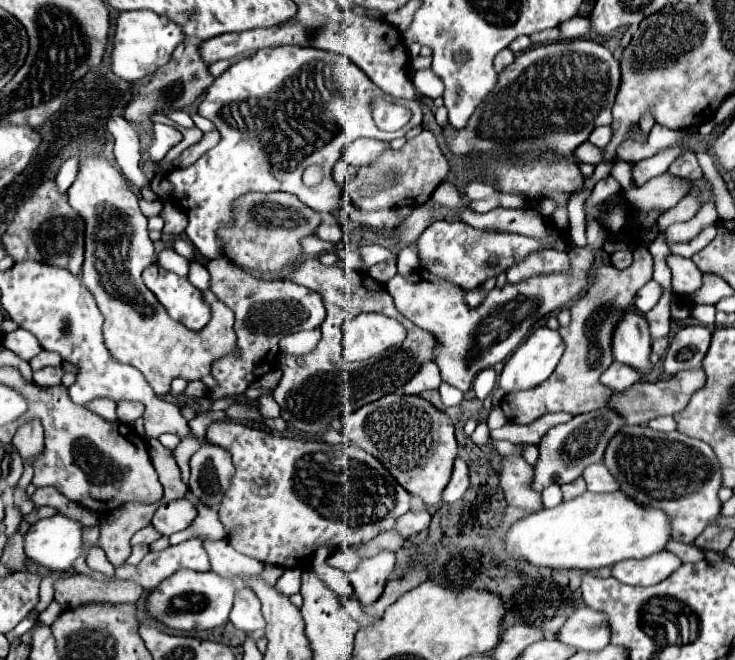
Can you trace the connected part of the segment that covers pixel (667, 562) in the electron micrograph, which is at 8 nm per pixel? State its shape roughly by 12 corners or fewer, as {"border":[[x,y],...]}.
{"border":[[660,551],[644,561],[620,561],[612,577],[628,585],[656,585],[682,565]]}

